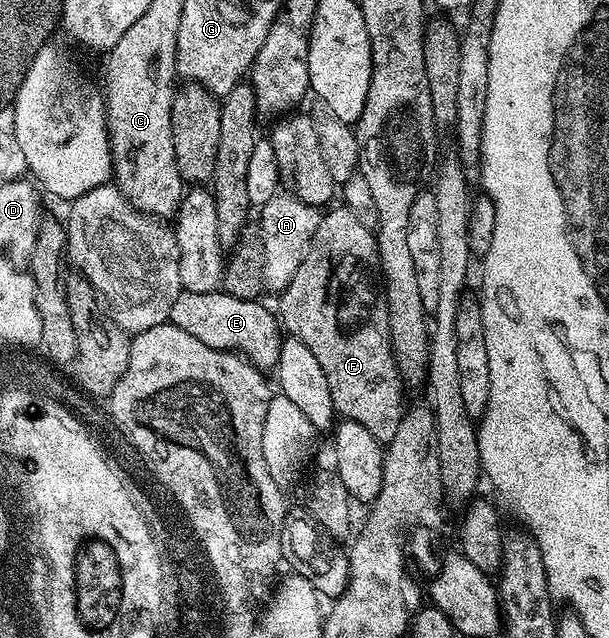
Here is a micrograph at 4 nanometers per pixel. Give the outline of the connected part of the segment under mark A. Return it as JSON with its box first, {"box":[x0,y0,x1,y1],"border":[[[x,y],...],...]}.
{"box":[260,192,323,292],"border":[[[279,192],[268,200],[268,204],[260,207],[262,214],[262,251],[264,252],[264,287],[267,291],[280,292],[288,288],[292,276],[304,264],[304,256],[310,247],[312,236],[316,236],[316,228],[320,228],[323,211],[316,206],[304,204],[295,198],[293,193]]]}

